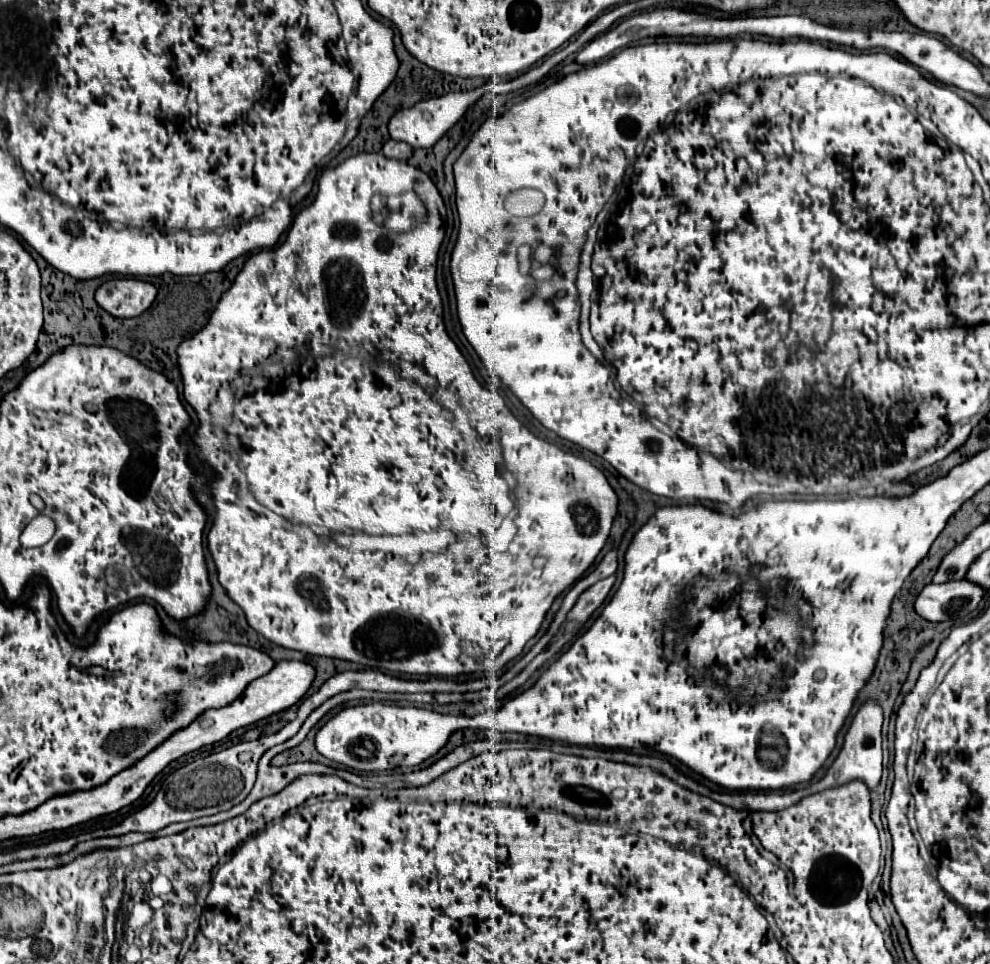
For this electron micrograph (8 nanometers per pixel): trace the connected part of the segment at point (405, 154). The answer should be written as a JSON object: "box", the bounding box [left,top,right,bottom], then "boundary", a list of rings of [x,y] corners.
{"box":[384,139,412,161],"boundary":[[[390,139],[384,143],[384,155],[386,157],[392,157],[392,159],[398,159],[398,161],[408,161],[412,157],[412,147],[404,141],[396,141],[396,139]]]}

